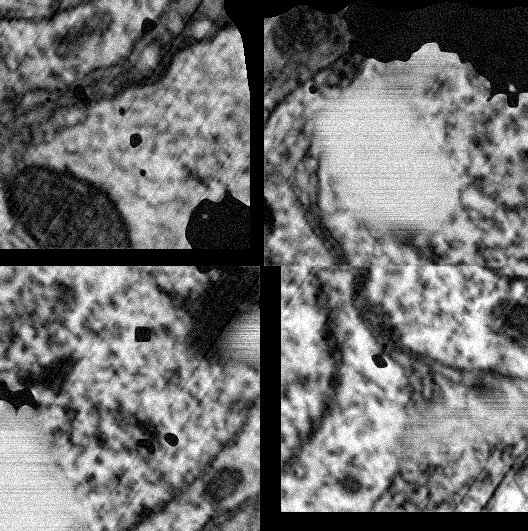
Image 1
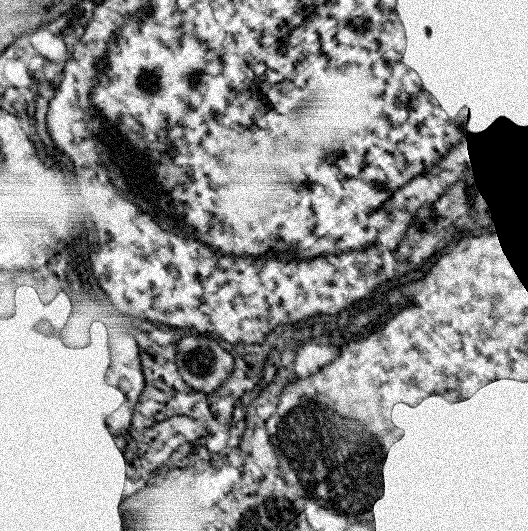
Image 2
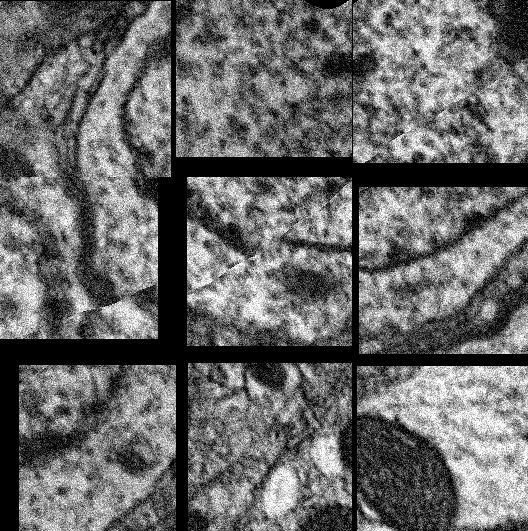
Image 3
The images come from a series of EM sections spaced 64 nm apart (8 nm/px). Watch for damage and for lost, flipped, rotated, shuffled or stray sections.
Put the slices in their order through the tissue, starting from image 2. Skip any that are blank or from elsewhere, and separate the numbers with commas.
2, 3, 1

